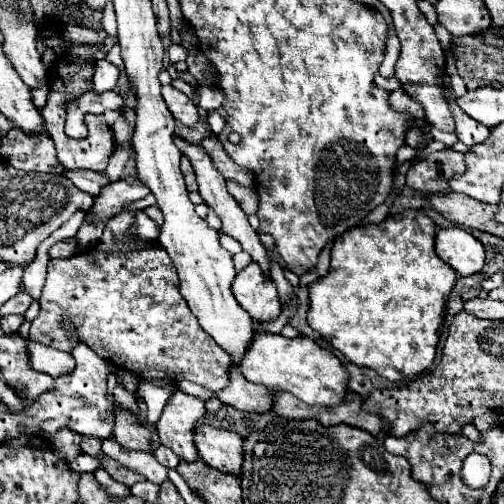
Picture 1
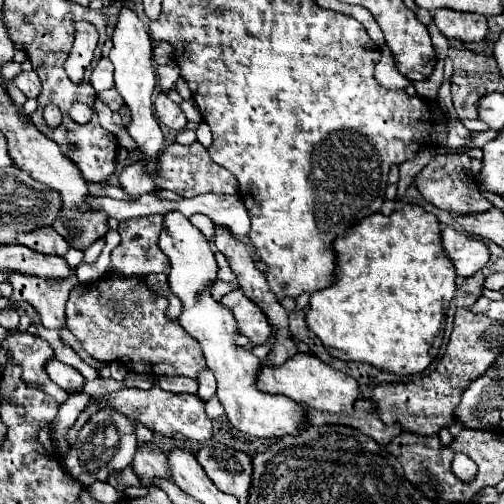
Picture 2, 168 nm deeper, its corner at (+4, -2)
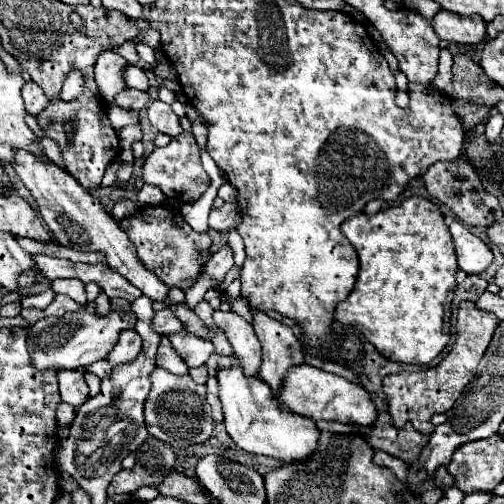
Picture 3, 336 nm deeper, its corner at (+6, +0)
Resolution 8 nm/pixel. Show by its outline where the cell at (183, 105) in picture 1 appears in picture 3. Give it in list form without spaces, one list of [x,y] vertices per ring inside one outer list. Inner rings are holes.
[[[155,99],[147,105],[147,113],[149,113],[149,121],[161,131],[167,133],[169,137],[177,137],[183,133],[183,127],[179,123],[179,117],[173,113],[171,105]]]

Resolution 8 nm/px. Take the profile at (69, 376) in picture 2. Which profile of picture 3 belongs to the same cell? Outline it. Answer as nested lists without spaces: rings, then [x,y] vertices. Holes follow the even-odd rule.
[[[59,371],[57,373],[59,377],[59,393],[61,393],[61,399],[69,405],[73,405],[75,409],[81,407],[85,403],[85,397],[89,395],[89,389],[87,389],[87,383],[83,379],[83,375],[79,371]]]

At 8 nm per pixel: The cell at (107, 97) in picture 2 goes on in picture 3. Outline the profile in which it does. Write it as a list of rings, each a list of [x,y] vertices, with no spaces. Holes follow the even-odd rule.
[[[123,89],[121,93],[115,95],[115,103],[123,109],[133,109],[133,111],[141,111],[149,101],[149,95],[137,89]]]

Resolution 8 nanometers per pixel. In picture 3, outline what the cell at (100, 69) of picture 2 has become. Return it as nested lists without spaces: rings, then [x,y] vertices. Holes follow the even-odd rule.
[[[105,51],[99,55],[97,65],[95,65],[95,83],[101,93],[101,97],[111,103],[115,93],[125,89],[123,81],[123,67],[125,59],[113,51]]]

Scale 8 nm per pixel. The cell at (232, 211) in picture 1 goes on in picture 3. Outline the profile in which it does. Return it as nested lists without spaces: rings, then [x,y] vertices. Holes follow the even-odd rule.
[[[253,309],[253,327],[263,345],[263,363],[259,377],[271,385],[277,395],[289,365],[303,363],[303,343],[291,327],[271,319],[265,311]]]

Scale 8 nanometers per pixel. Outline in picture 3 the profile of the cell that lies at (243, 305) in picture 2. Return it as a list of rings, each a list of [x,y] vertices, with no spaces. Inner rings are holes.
[[[213,311],[215,325],[223,329],[233,345],[233,353],[239,357],[239,365],[243,367],[245,375],[257,375],[261,365],[261,343],[253,331],[249,321],[243,321],[241,315],[233,311]]]

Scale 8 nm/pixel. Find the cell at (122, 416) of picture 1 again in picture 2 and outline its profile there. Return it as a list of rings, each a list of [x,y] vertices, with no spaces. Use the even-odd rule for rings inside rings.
[[[155,443],[137,447],[133,469],[145,487],[153,487],[155,479],[173,479],[169,471],[167,455]]]

